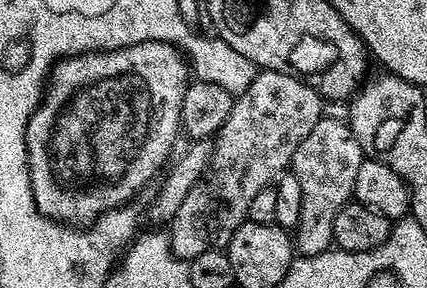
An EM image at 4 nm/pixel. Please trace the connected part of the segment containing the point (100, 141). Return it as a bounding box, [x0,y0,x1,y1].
[26,41,190,225]

